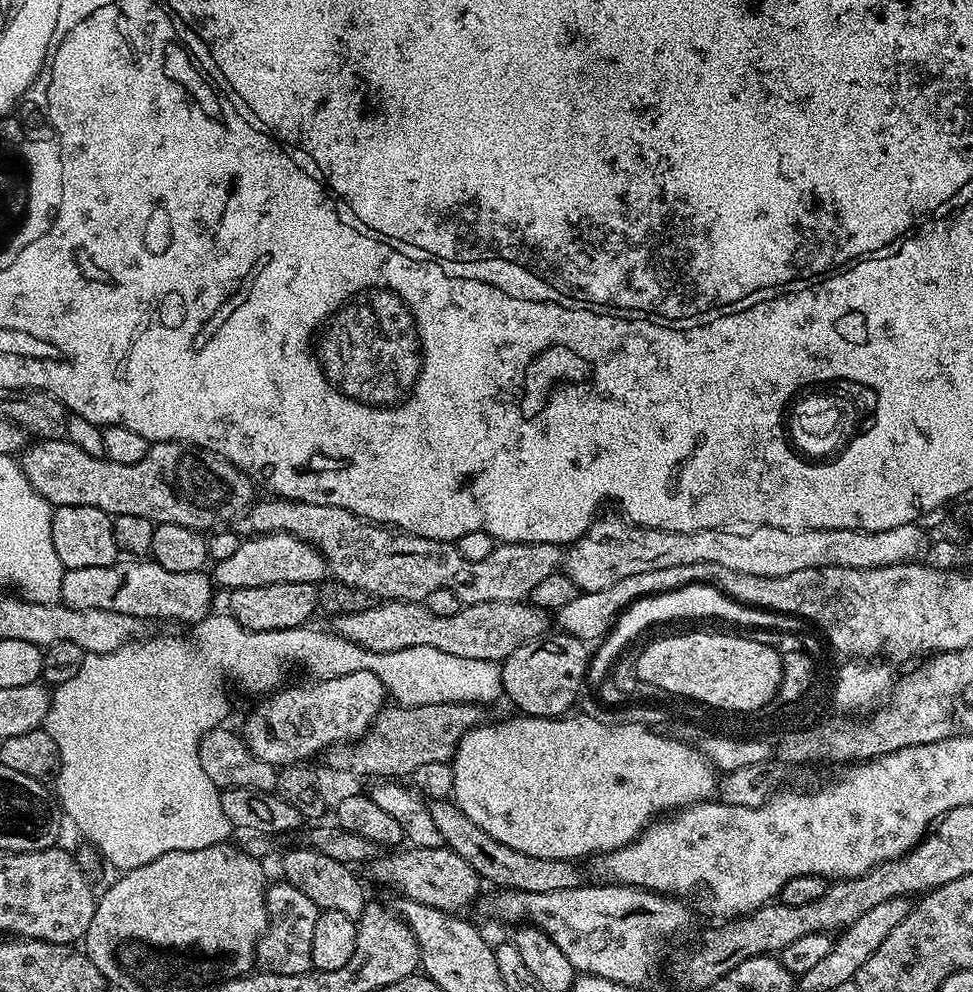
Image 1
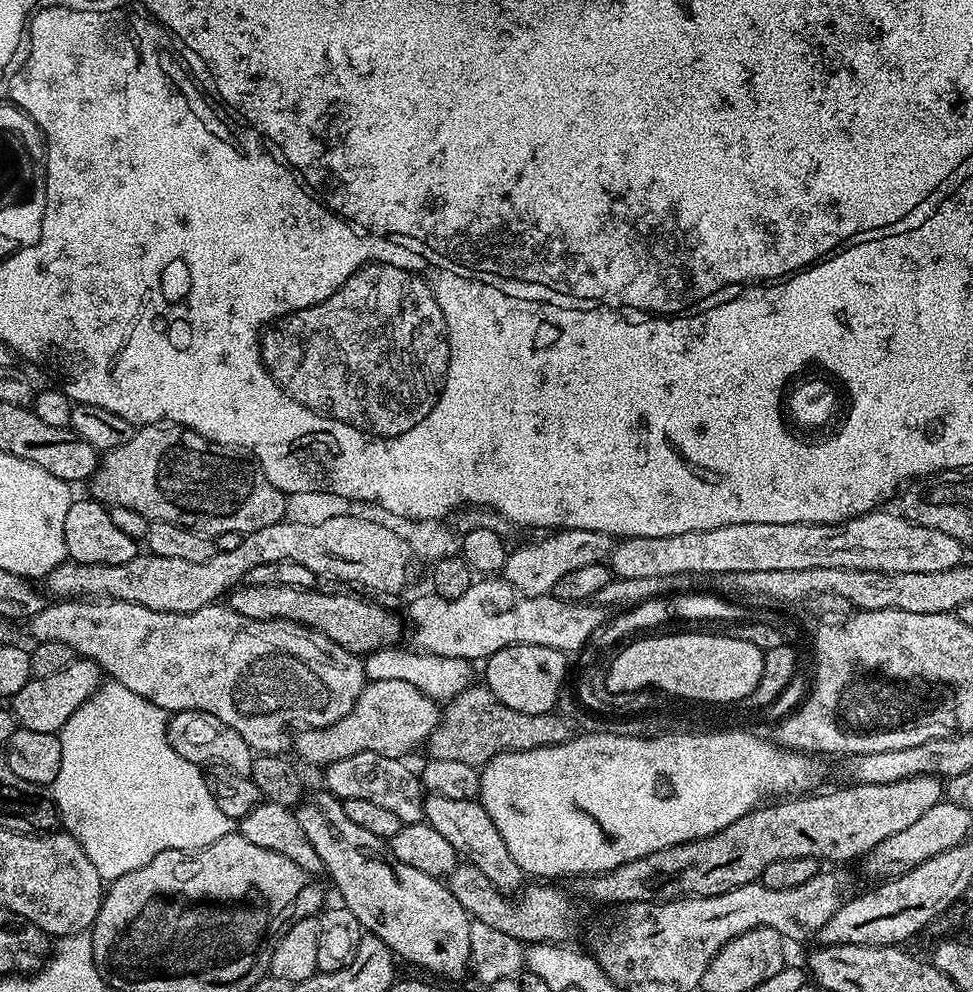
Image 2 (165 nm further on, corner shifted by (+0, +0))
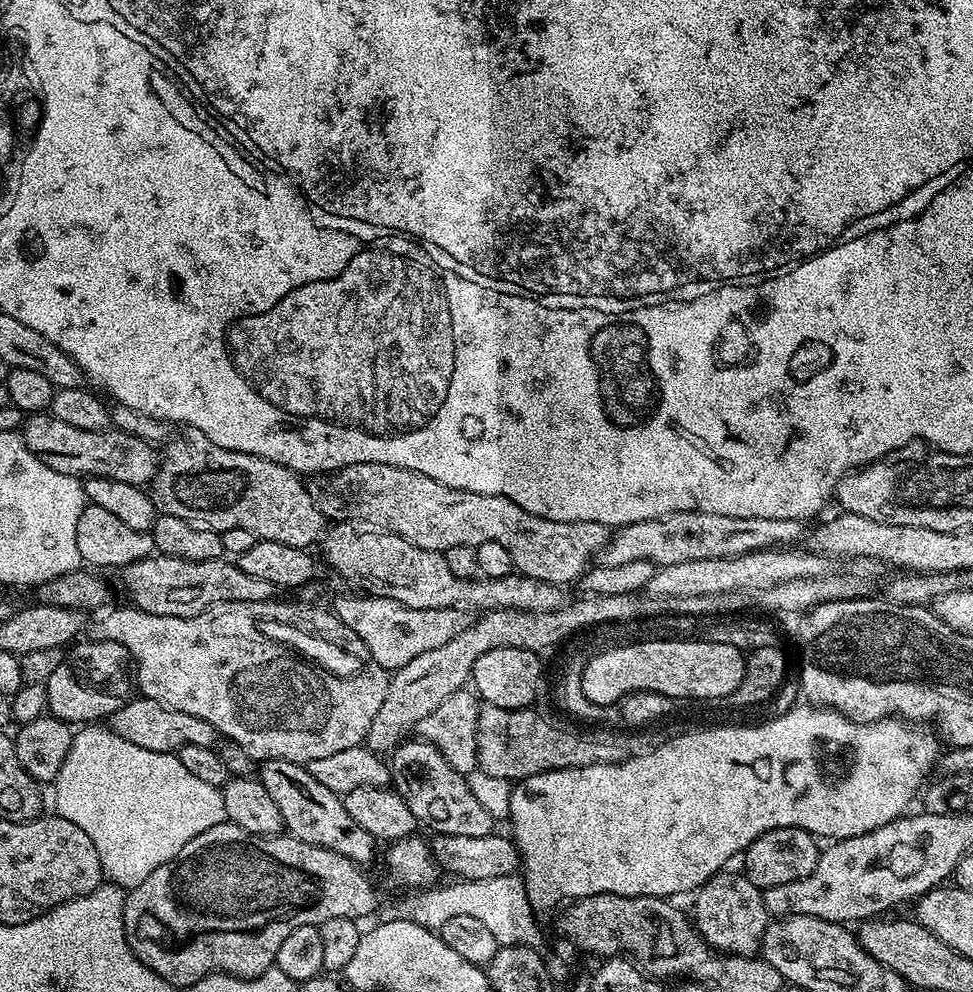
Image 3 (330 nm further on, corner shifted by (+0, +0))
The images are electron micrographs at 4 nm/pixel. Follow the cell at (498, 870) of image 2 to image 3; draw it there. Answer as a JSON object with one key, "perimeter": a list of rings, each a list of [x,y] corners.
{"perimeter":[[[405,739],[391,753],[390,784],[406,802],[406,806],[410,806],[410,811],[414,813],[417,822],[423,827],[425,824],[426,827],[433,828],[433,833],[441,836],[469,836],[470,838],[493,835],[494,819],[470,792],[465,773],[454,770],[454,766],[450,766],[450,762],[446,762],[446,758],[442,758],[440,751],[434,745],[428,743],[427,740]]]}

